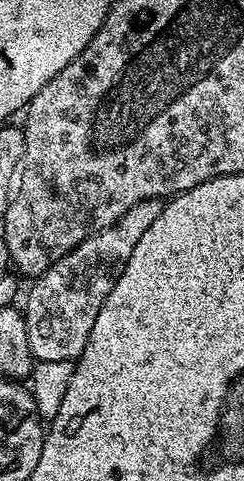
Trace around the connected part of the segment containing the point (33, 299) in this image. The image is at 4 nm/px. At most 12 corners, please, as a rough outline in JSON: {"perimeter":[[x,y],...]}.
{"perimeter":[[146,199],[38,276],[37,361],[74,361],[164,200]]}

